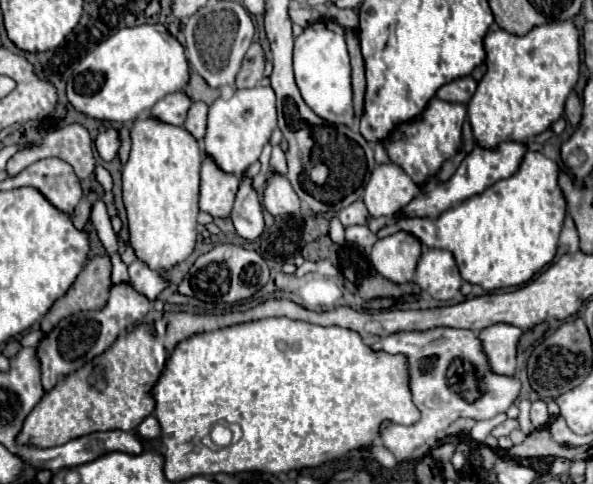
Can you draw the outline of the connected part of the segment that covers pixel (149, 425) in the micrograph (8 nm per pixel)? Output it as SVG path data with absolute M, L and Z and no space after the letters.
M150 415L150 417L146 417L142 423L140 423L140 427L138 427L138 433L144 437L144 439L154 439L154 437L158 437L160 435L160 423L158 423L158 419L154 417L154 415Z

